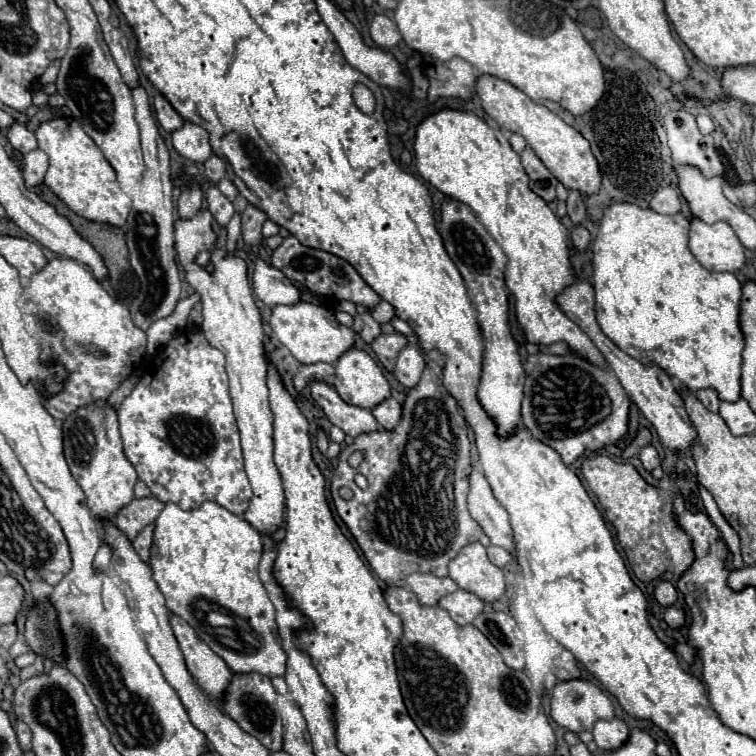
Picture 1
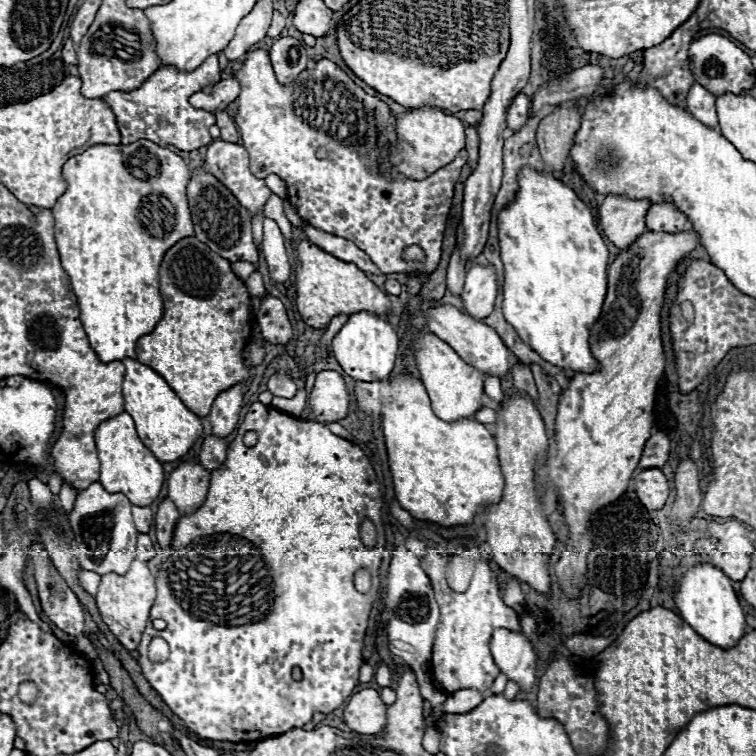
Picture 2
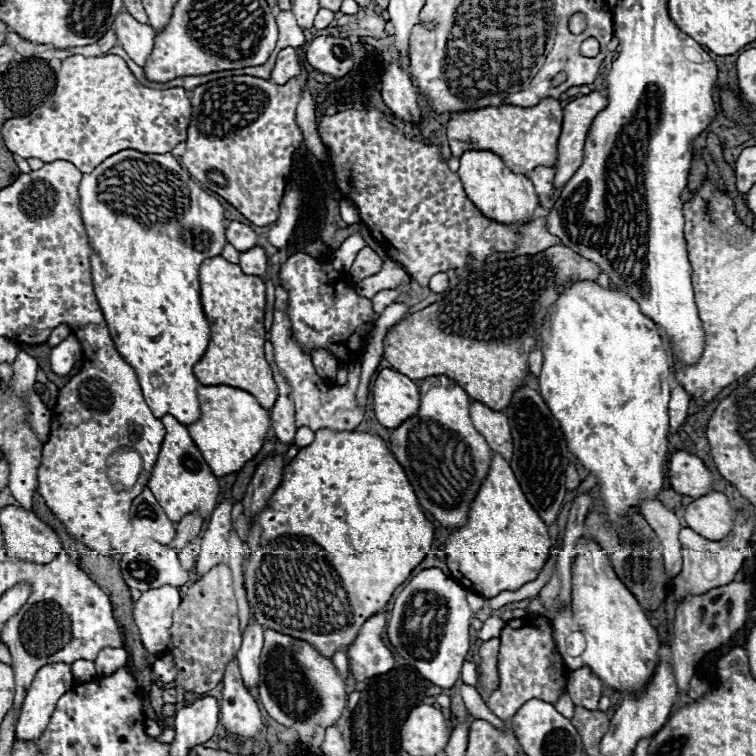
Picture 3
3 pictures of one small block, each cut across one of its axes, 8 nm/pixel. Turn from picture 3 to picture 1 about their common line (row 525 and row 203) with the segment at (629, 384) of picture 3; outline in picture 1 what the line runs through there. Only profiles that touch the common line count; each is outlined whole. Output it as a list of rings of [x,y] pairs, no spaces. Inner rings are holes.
[[[628,202],[610,204],[610,208],[606,208],[602,218],[600,218],[598,234],[591,243],[592,286],[594,288],[596,318],[598,318],[598,324],[602,328],[602,332],[626,354],[638,358],[644,364],[656,362],[670,376],[676,376],[690,392],[696,392],[700,388],[714,388],[720,394],[720,400],[736,402],[740,398],[740,364],[742,364],[740,354],[744,350],[744,338],[742,338],[742,332],[738,328],[738,306],[740,306],[740,296],[742,296],[740,282],[730,272],[718,274],[718,272],[710,272],[710,270],[706,270],[698,264],[698,260],[688,250],[688,228],[690,228],[690,222],[682,212],[674,214],[674,216],[662,216],[662,214],[650,210],[650,208],[638,208],[636,204],[628,204]]]

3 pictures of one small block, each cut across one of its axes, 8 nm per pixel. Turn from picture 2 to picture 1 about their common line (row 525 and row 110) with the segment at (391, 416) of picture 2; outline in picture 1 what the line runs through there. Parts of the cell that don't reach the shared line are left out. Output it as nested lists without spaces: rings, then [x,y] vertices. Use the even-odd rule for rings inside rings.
[[[444,108],[436,114],[426,116],[416,126],[414,154],[416,154],[416,168],[418,168],[420,176],[426,182],[430,182],[432,186],[436,186],[442,194],[468,204],[474,210],[476,218],[486,226],[490,236],[498,242],[498,246],[508,256],[508,266],[504,270],[504,286],[506,286],[506,294],[508,294],[508,311],[510,309],[516,311],[517,321],[524,328],[526,342],[548,346],[552,342],[566,340],[568,346],[572,350],[576,350],[582,358],[586,358],[592,364],[604,368],[606,362],[604,362],[602,354],[596,350],[596,346],[592,344],[592,340],[570,318],[566,318],[554,302],[554,296],[576,280],[574,272],[572,272],[572,266],[570,266],[570,258],[568,258],[568,244],[566,244],[568,242],[568,230],[552,214],[548,204],[530,190],[528,176],[526,176],[526,172],[520,164],[520,156],[512,150],[510,142],[502,134],[502,130],[490,128],[474,112]],[[510,298],[513,298],[513,300],[515,298],[515,302],[509,303]]]

